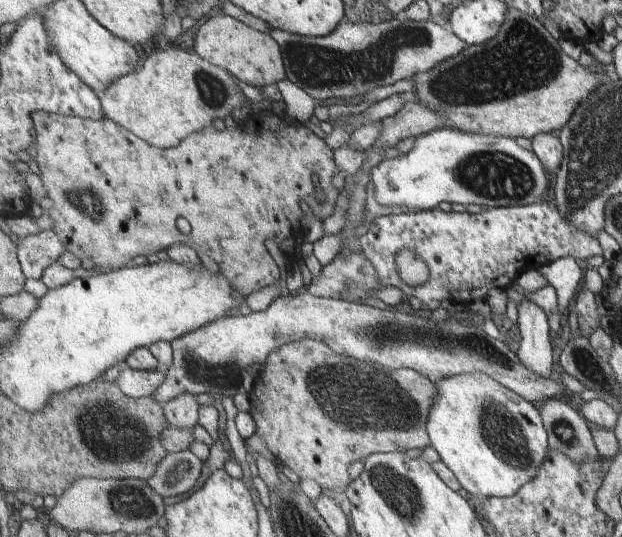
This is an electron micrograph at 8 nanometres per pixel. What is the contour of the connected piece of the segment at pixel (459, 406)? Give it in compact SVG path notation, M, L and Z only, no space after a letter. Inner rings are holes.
M486 373L459 374L435 383L440 393L430 409L426 427L431 447L455 472L466 494L483 499L510 498L539 475L551 451L539 405L523 399Z

